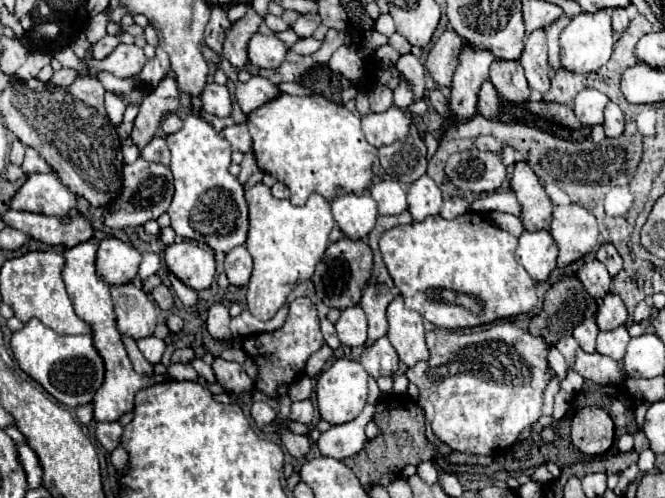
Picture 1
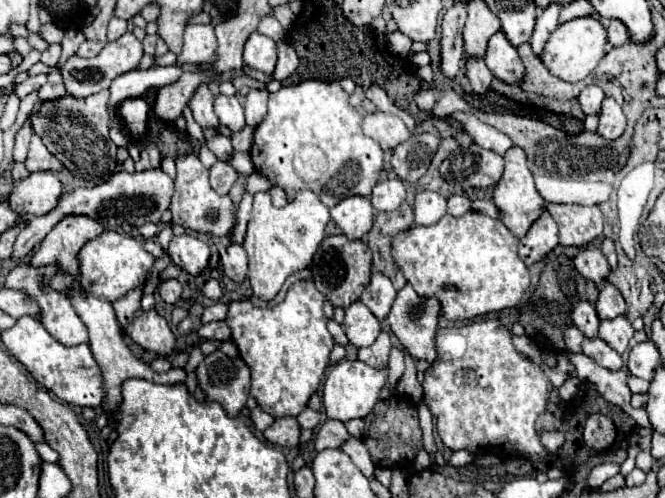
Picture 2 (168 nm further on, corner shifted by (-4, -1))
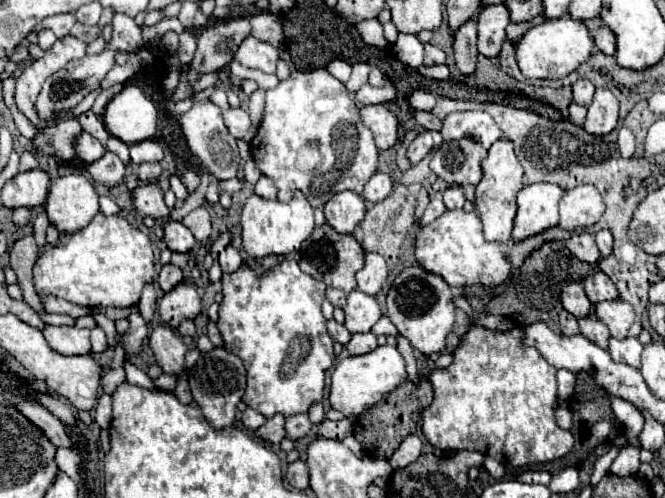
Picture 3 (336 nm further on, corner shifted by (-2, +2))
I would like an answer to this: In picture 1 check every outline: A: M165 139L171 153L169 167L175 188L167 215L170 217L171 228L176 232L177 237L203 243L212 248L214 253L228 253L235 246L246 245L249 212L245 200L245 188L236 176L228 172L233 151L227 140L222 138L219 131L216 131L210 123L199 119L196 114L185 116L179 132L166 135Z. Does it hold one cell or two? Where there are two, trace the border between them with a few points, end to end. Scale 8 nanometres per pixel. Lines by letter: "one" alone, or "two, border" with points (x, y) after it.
A: one

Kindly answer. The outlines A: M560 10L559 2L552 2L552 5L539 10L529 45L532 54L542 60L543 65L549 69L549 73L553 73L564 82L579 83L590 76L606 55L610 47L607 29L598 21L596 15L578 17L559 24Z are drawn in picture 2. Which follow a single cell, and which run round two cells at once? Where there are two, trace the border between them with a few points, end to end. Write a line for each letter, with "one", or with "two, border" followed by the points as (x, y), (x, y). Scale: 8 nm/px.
A: two, border (559, 24), (549, 35), (540, 57)

